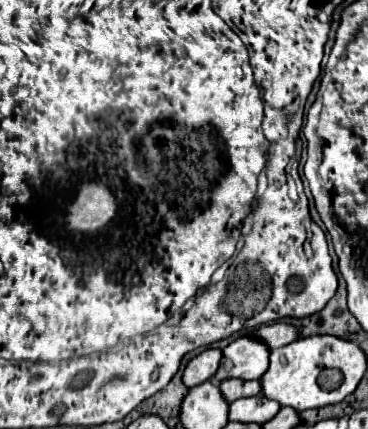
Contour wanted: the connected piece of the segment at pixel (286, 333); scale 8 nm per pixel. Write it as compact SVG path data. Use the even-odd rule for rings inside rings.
M274 322L268 326L260 326L252 334L254 336L258 334L258 338L262 338L272 350L298 340L298 328L294 324L288 324L288 322Z

